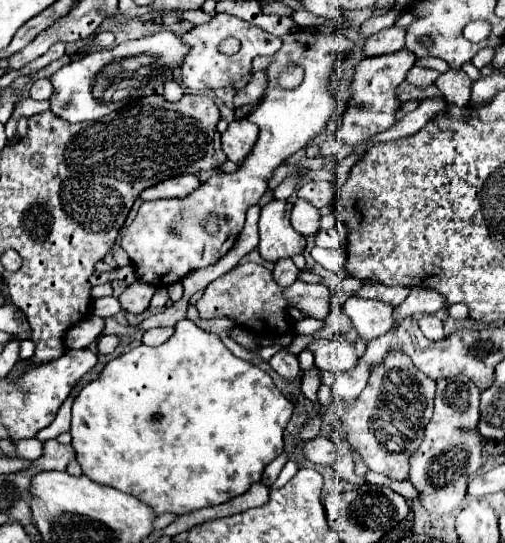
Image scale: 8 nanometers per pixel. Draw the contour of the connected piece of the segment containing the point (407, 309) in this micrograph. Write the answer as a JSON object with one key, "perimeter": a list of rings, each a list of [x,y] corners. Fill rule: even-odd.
{"perimeter":[[[411,289],[409,297],[395,309],[395,325],[393,325],[393,329],[405,317],[411,317],[417,312],[433,314],[435,311],[443,309],[443,307],[445,307],[445,299],[439,297],[439,293],[429,291],[429,289]]]}

